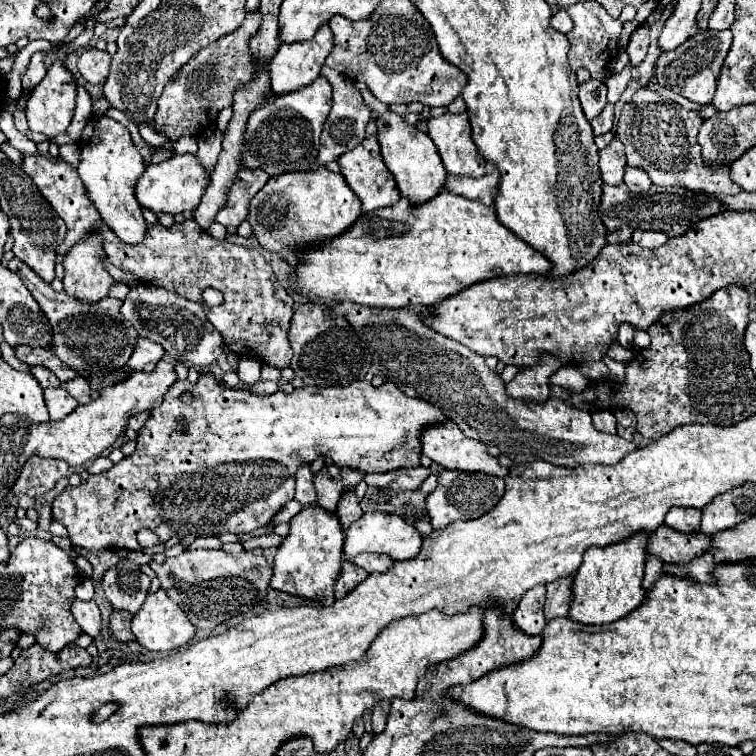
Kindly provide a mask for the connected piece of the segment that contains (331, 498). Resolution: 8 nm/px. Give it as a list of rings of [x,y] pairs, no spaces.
[[[353,468],[349,472],[351,474],[347,474],[347,476],[341,474],[339,478],[331,478],[329,474],[323,474],[323,470],[313,474],[313,486],[315,486],[315,492],[317,492],[317,504],[321,508],[335,512],[341,492],[349,490],[349,488],[355,488],[363,480],[361,472],[355,472]]]

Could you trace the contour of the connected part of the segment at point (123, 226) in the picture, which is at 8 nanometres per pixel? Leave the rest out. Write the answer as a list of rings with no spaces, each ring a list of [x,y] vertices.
[[[89,118],[81,138],[81,162],[77,170],[87,188],[87,196],[103,216],[105,224],[127,244],[141,242],[147,222],[135,198],[135,184],[145,168],[129,130],[113,118]]]

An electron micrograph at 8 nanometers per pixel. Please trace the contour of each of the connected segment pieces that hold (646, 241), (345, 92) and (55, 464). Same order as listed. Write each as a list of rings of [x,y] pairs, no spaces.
[[[637,230],[635,232],[635,240],[639,246],[643,248],[649,248],[649,250],[655,250],[659,246],[663,246],[667,242],[667,236],[663,232],[645,232],[645,230]]]
[[[323,66],[321,74],[331,82],[333,86],[333,108],[329,112],[329,118],[323,126],[321,132],[321,142],[319,142],[319,156],[317,162],[319,164],[329,164],[333,160],[339,160],[341,154],[353,150],[355,146],[359,146],[365,138],[365,126],[371,120],[371,108],[365,104],[365,100],[361,98],[359,90],[353,86],[353,82],[349,82],[341,72]]]
[[[33,456],[25,462],[15,486],[15,496],[39,496],[55,486],[55,482],[69,474],[69,464],[63,460],[43,460]]]

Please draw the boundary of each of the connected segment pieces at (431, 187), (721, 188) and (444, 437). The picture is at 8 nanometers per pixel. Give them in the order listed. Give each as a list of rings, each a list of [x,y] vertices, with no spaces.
[[[385,112],[377,120],[377,140],[381,146],[381,156],[385,160],[385,166],[395,176],[395,182],[403,196],[407,196],[411,202],[421,204],[441,192],[441,184],[443,184],[447,172],[441,164],[441,158],[437,156],[437,148],[435,148],[433,140],[427,134],[423,134],[415,126],[407,124],[399,114]]]
[[[645,86],[623,106],[615,134],[625,144],[627,164],[645,170],[655,186],[683,186],[709,194],[741,194],[743,190],[729,178],[727,164],[703,160],[701,146],[697,142],[701,126],[703,118],[697,112],[685,110],[677,102],[663,100],[657,90]]]
[[[445,418],[443,422],[435,422],[435,424],[429,424],[421,430],[421,454],[431,458],[433,462],[437,462],[439,466],[447,468],[447,470],[465,470],[465,472],[485,472],[485,474],[493,474],[493,476],[505,476],[509,474],[507,468],[499,466],[497,458],[491,456],[487,452],[487,446],[481,442],[481,440],[473,440],[473,438],[467,438],[463,434],[463,430],[449,418]]]

